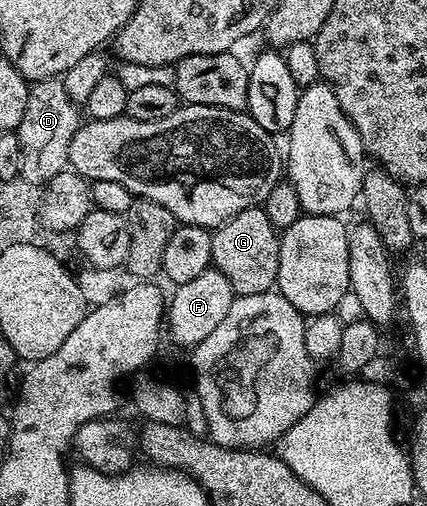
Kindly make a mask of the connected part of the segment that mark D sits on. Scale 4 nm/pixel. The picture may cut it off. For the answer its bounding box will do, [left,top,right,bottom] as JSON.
[17,77,81,186]

